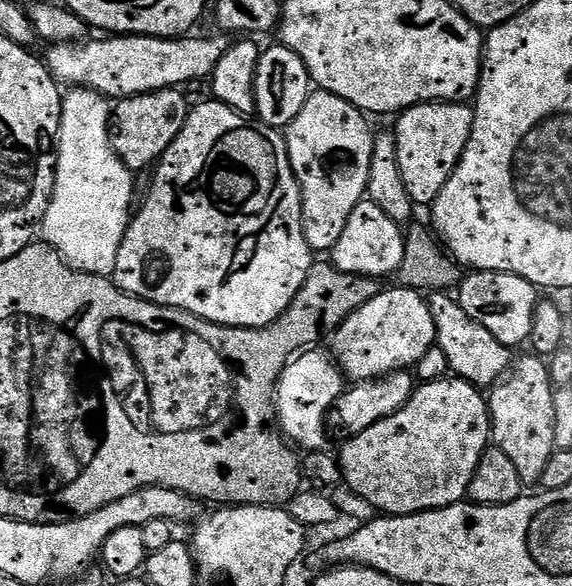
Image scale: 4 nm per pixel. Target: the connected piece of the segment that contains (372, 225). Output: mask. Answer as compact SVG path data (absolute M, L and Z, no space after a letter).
M364 200L354 209L352 216L348 216L348 224L344 224L344 233L340 235L340 240L336 240L332 251L332 265L340 272L382 280L385 279L385 274L397 275L405 251L403 227L384 216L384 212L380 212L380 208L376 208L374 202Z

